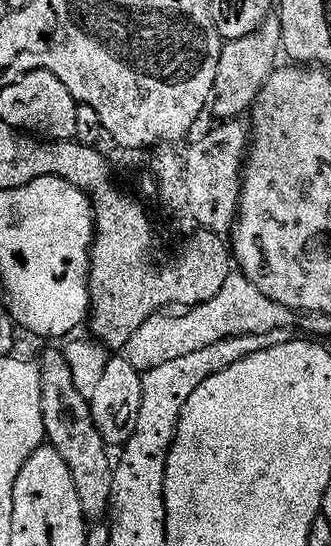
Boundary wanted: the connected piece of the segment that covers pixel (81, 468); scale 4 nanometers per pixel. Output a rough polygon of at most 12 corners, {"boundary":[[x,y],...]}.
{"boundary":[[63,350],[38,359],[44,434],[84,518],[112,501],[114,459]]}

